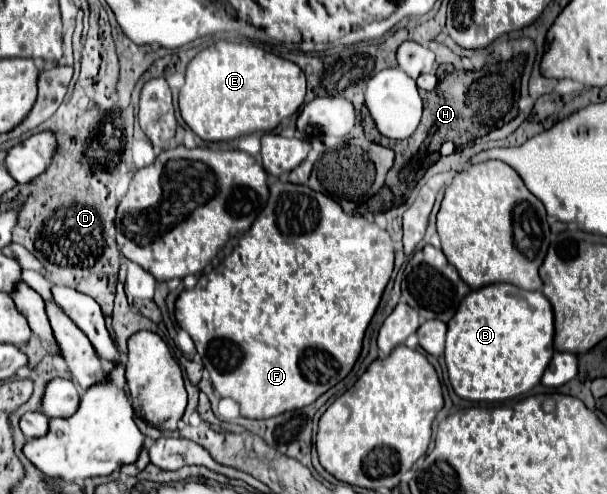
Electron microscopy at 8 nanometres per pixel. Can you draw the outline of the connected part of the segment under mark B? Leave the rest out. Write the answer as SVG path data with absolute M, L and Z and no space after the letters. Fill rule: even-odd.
M510 283L486 285L482 289L470 291L452 321L448 323L446 333L446 367L454 391L462 399L470 401L506 401L530 391L540 383L550 359L554 355L554 313L550 301L542 291L526 291Z

